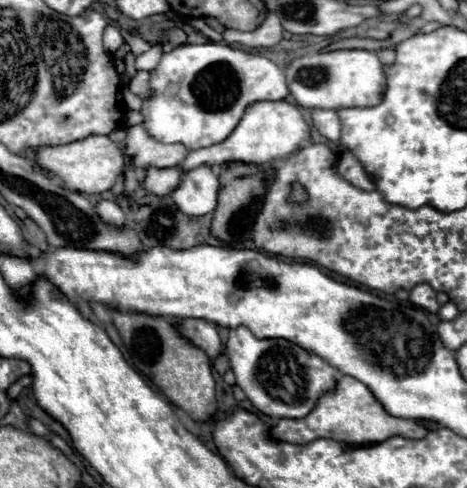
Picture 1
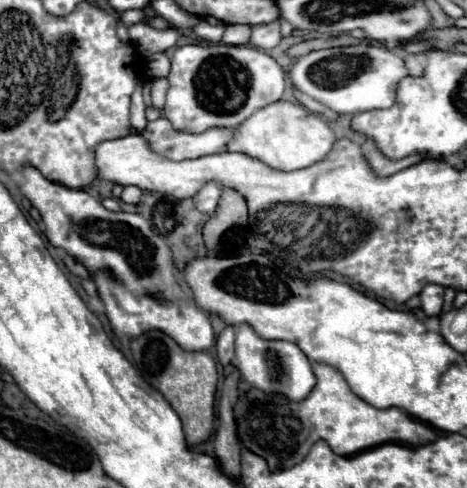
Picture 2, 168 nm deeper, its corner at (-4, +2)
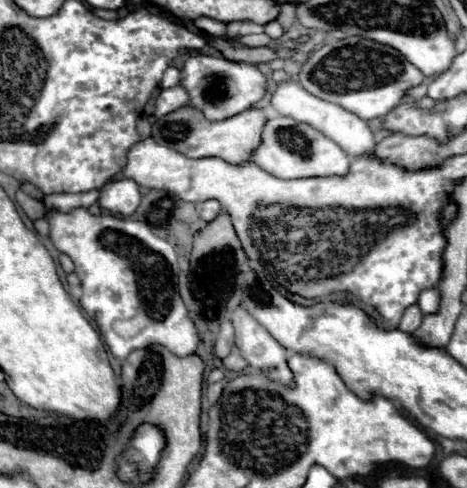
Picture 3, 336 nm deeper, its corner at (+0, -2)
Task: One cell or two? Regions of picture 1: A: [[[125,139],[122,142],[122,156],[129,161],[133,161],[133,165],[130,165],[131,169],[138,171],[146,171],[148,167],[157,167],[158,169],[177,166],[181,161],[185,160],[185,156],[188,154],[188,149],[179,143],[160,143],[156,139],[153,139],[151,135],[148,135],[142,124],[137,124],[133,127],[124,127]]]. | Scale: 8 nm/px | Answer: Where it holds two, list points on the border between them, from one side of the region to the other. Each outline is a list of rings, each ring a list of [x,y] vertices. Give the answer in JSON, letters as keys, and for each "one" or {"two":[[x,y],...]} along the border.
{"A":"one"}

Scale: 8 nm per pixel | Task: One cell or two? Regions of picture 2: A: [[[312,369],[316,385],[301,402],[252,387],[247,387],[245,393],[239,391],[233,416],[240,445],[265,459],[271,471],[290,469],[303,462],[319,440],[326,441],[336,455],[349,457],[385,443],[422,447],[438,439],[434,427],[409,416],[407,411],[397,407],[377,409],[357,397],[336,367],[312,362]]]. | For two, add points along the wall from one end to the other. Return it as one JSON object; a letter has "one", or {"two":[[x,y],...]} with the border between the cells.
{"A":"one"}

